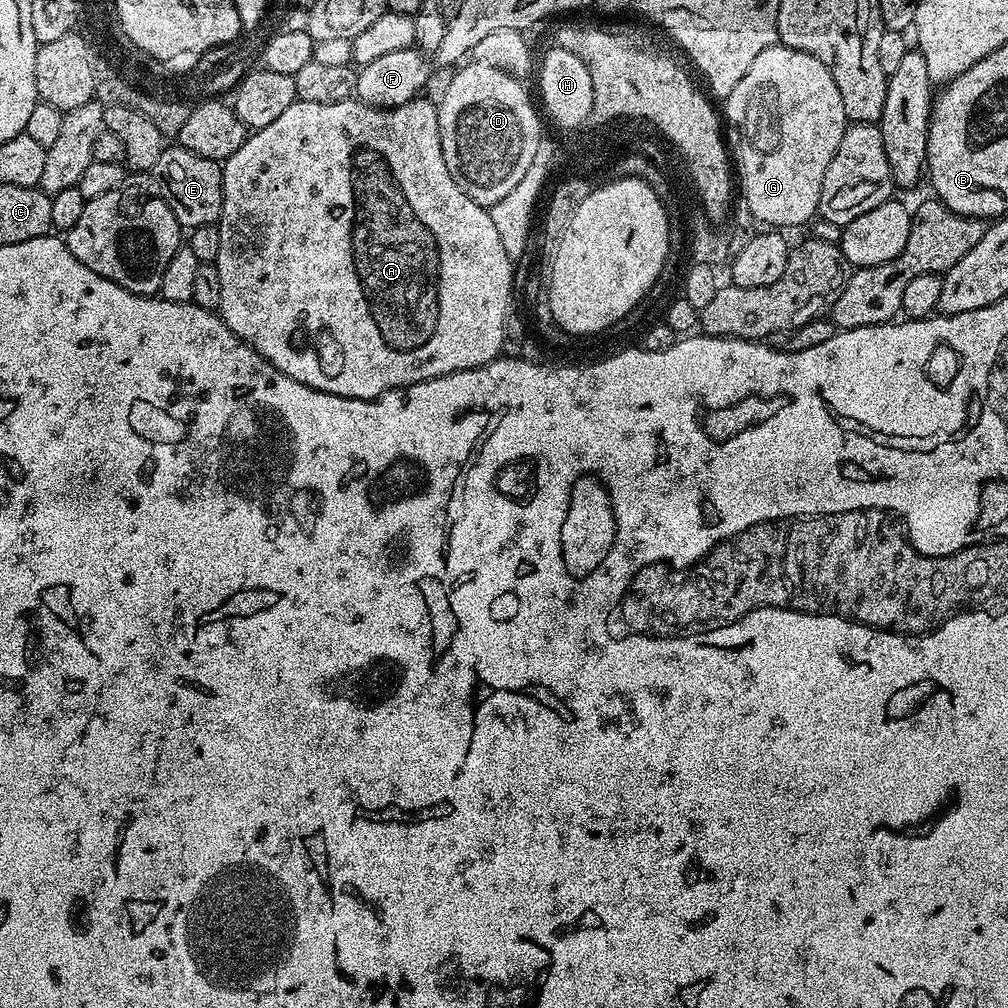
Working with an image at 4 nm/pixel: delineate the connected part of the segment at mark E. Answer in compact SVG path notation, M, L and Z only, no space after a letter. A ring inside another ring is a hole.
M168 146L152 167L151 175L156 176L156 195L166 202L166 206L170 206L174 218L185 229L191 230L204 224L215 225L219 221L224 201L224 169L221 161L202 158L179 146Z

